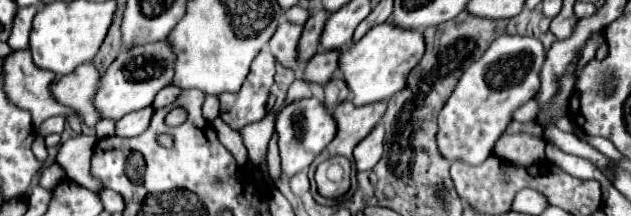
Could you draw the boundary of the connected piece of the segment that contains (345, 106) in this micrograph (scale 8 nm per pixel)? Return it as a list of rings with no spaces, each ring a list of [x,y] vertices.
[[[349,101],[341,103],[341,107],[337,107],[333,111],[333,119],[337,123],[337,135],[327,145],[327,149],[319,157],[315,157],[315,161],[311,163],[309,179],[313,177],[315,167],[321,161],[325,161],[327,157],[345,155],[347,159],[351,159],[353,157],[353,147],[371,133],[371,129],[377,125],[377,121],[381,119],[383,113],[385,113],[385,103],[383,101],[363,105],[363,107],[355,107]]]

